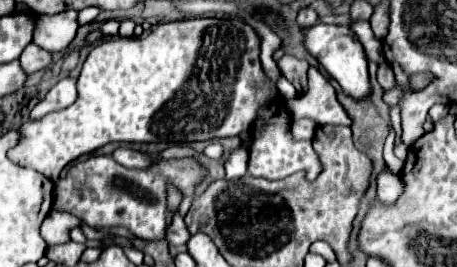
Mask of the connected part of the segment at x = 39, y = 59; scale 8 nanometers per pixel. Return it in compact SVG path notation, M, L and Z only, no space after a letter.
M30 43L24 53L20 55L20 65L26 73L36 73L42 69L48 69L52 65L52 55L46 49L40 49L38 45Z

